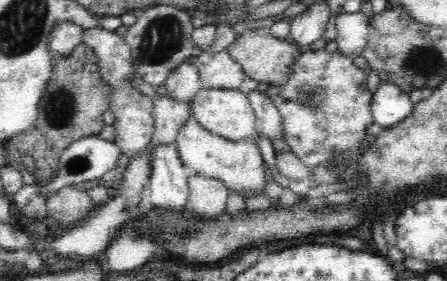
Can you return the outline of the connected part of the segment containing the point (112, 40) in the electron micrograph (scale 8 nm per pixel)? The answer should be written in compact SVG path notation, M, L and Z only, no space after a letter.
M101 25L93 29L83 29L82 43L89 45L99 59L99 73L106 84L110 84L110 107L116 117L114 123L117 129L117 139L114 141L122 153L128 157L136 155L138 151L145 149L146 143L150 141L153 133L152 105L153 98L143 95L142 92L134 90L130 86L130 77L134 75L132 62L130 62L130 46L126 44L123 38L109 29L104 29Z

